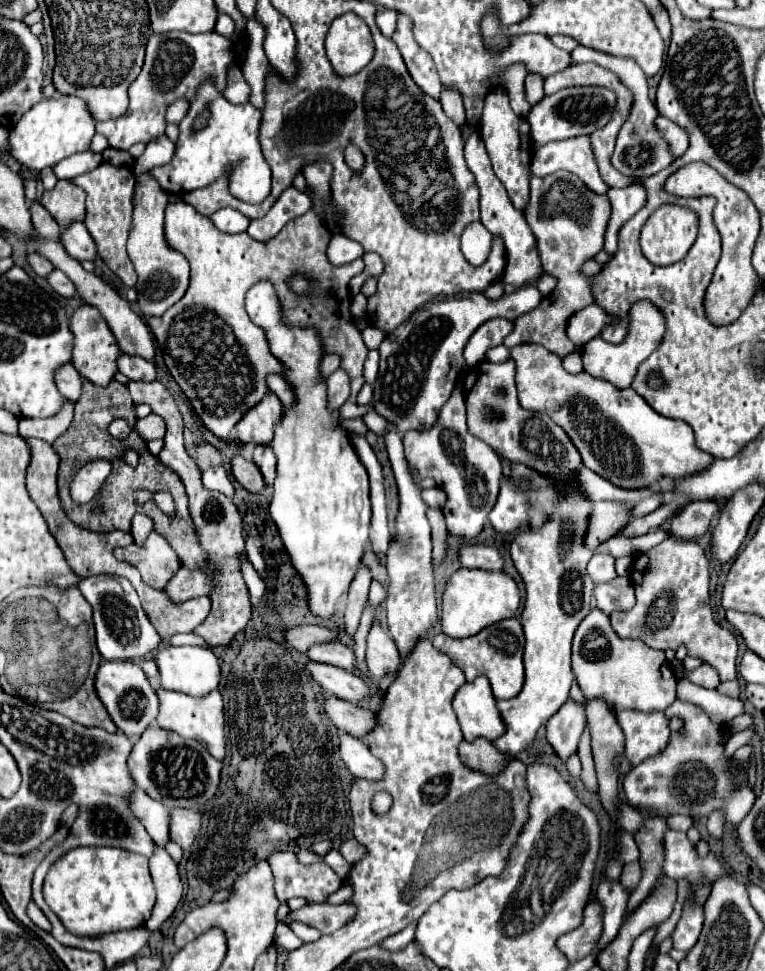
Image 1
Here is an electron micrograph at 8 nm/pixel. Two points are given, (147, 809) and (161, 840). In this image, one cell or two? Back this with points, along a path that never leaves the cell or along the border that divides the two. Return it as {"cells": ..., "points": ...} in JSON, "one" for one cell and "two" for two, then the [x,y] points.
{"cells":"one","points":[[154,825]]}

